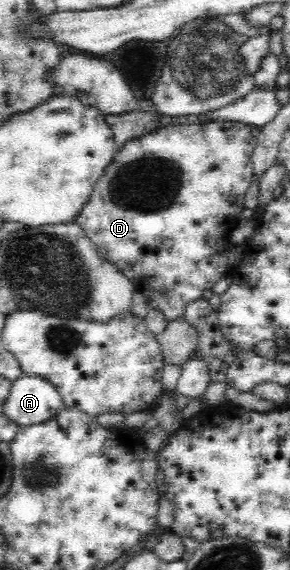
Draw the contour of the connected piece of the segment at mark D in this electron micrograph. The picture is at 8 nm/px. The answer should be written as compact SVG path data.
M195 121L191 125L171 125L171 127L158 128L151 133L141 135L141 137L135 137L135 139L124 143L123 147L115 149L109 165L105 167L103 175L94 185L89 201L75 219L75 223L81 226L87 240L92 241L100 255L115 265L123 275L126 275L133 282L135 291L143 293L147 297L149 300L148 307L163 312L167 321L179 319L188 303L201 298L207 289L212 289L217 280L228 275L230 270L227 264L228 250L226 249L229 243L228 235L238 223L237 215L244 211L243 199L245 199L245 193L247 193L254 175L251 156L259 132L260 128L238 121Z

